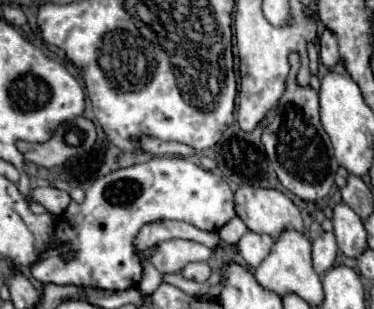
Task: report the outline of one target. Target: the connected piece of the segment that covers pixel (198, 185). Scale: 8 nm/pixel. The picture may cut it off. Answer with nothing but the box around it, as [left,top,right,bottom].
[32,158,234,290]

